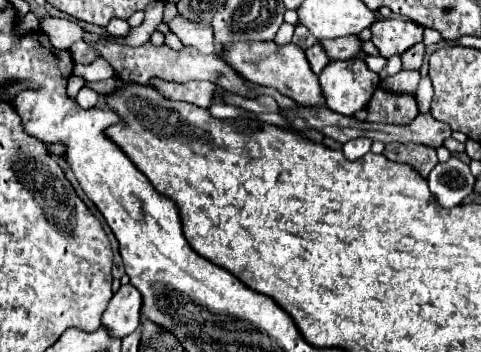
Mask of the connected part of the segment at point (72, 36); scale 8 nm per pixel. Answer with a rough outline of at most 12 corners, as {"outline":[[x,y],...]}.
{"outline":[[50,18],[40,22],[52,46],[68,50],[84,34],[78,24]]}

